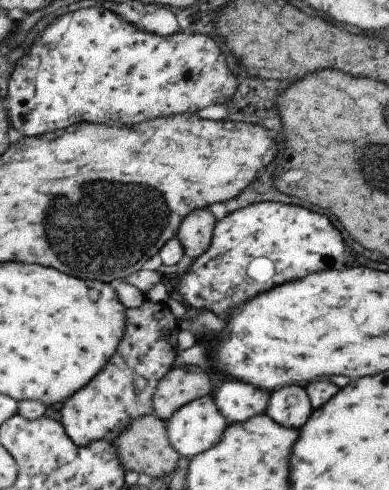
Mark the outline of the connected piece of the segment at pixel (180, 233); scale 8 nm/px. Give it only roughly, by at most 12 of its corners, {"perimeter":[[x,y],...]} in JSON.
{"perimeter":[[193,210],[174,237],[190,264],[207,250],[215,221],[207,210]]}

